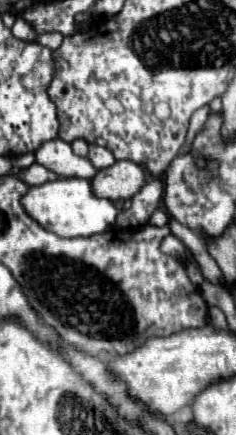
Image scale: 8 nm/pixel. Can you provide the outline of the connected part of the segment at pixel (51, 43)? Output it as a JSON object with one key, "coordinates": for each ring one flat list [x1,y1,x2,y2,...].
{"coordinates":[[42,33,36,41,48,49,58,49,58,43,62,43,62,35,60,33]]}

